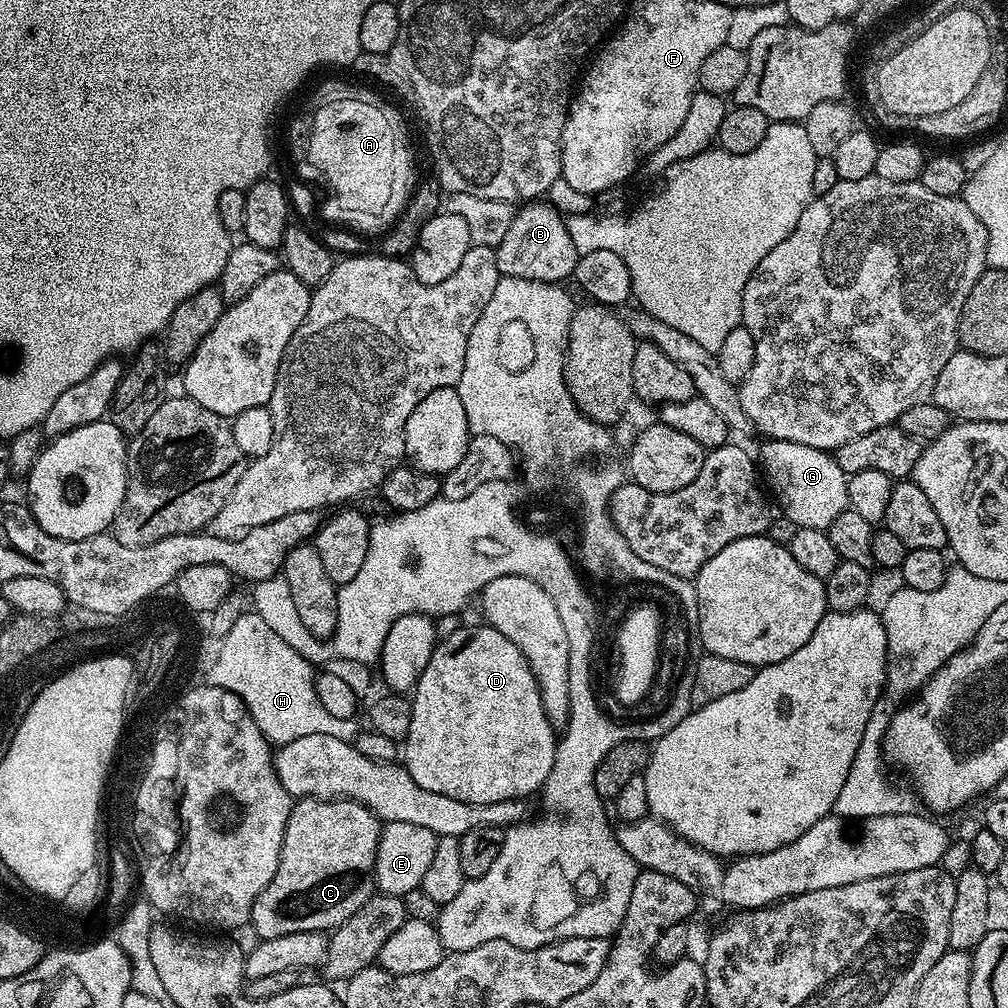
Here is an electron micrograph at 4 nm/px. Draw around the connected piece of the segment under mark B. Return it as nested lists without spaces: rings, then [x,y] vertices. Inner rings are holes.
[[[528,202],[517,211],[516,217],[510,222],[510,230],[506,230],[506,238],[496,249],[496,261],[501,276],[510,278],[526,278],[539,284],[560,284],[571,277],[576,270],[576,263],[581,255],[577,252],[574,242],[570,242],[570,230],[566,230],[566,219],[556,208],[544,202]]]

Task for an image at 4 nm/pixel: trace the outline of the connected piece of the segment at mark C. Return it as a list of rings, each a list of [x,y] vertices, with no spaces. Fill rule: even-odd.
[[[297,799],[286,822],[278,870],[274,870],[270,886],[258,894],[252,907],[251,923],[260,939],[282,938],[282,934],[302,934],[302,930],[327,933],[346,922],[354,910],[366,906],[366,902],[377,891],[376,851],[381,827],[382,821],[373,812],[353,800]]]

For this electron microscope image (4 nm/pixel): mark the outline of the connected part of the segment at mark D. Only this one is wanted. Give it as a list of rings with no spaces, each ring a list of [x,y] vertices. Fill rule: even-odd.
[[[479,622],[473,628],[456,628],[448,637],[441,639],[430,654],[430,662],[426,662],[426,670],[414,681],[416,693],[411,693],[412,713],[410,714],[410,730],[402,742],[402,764],[407,768],[410,778],[422,786],[422,790],[434,790],[434,794],[446,794],[446,798],[458,798],[458,802],[471,804],[489,804],[490,802],[506,802],[507,800],[524,800],[531,792],[539,793],[550,776],[550,770],[556,761],[558,732],[548,720],[543,708],[542,694],[527,658],[504,634]]]

